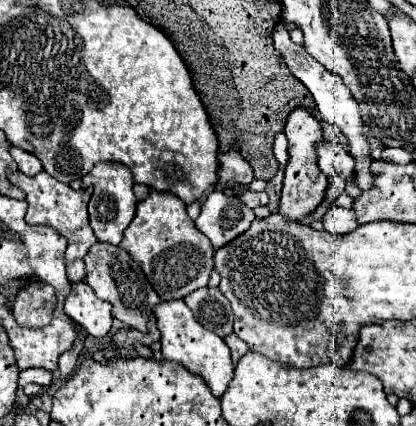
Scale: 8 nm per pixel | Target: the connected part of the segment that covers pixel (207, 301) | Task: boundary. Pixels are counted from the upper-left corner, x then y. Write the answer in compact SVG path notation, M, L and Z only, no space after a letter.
M199 288L193 290L185 304L191 308L195 320L215 332L217 336L225 338L233 334L233 320L231 320L231 306L229 300L221 294L219 288Z

